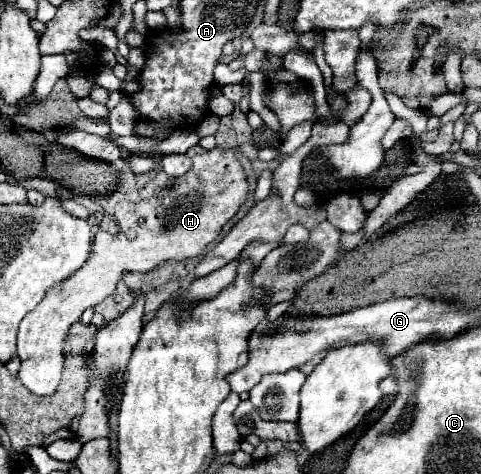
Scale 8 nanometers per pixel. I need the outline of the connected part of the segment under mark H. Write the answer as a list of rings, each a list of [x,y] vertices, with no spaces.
[[[194,146],[186,154],[190,154],[190,160],[194,166],[184,176],[176,178],[174,188],[158,198],[150,198],[150,200],[144,200],[138,204],[132,204],[126,200],[118,202],[116,204],[116,220],[118,220],[120,232],[118,234],[98,232],[94,242],[92,242],[92,250],[90,250],[90,256],[84,262],[84,266],[74,276],[70,276],[68,280],[54,286],[46,294],[46,298],[32,312],[28,312],[24,316],[24,320],[20,322],[20,330],[18,330],[20,372],[18,372],[18,378],[32,394],[36,394],[36,396],[54,394],[54,390],[58,388],[58,382],[62,378],[62,368],[64,368],[64,360],[66,360],[66,354],[62,354],[62,346],[64,346],[64,340],[68,336],[70,326],[80,320],[80,316],[86,308],[92,308],[92,306],[100,304],[106,296],[110,296],[116,288],[116,282],[120,280],[120,276],[126,270],[146,272],[164,260],[186,260],[192,256],[200,256],[202,250],[210,242],[214,242],[214,238],[218,236],[222,226],[244,204],[244,200],[248,196],[248,182],[246,182],[244,170],[240,166],[238,154],[234,150],[230,150],[228,146],[218,146],[212,150],[204,150],[200,146]]]

